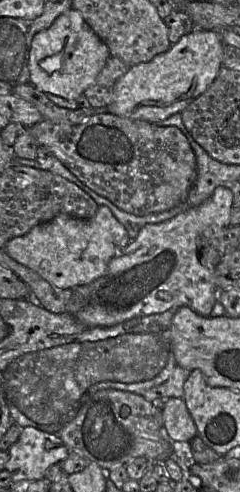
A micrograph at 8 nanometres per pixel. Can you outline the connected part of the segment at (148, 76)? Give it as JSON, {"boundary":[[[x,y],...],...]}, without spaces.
{"boundary":[[[194,29],[170,49],[152,60],[134,65],[120,77],[106,106],[110,114],[149,123],[181,113],[206,91],[216,78],[223,58],[224,43],[216,30]]]}

